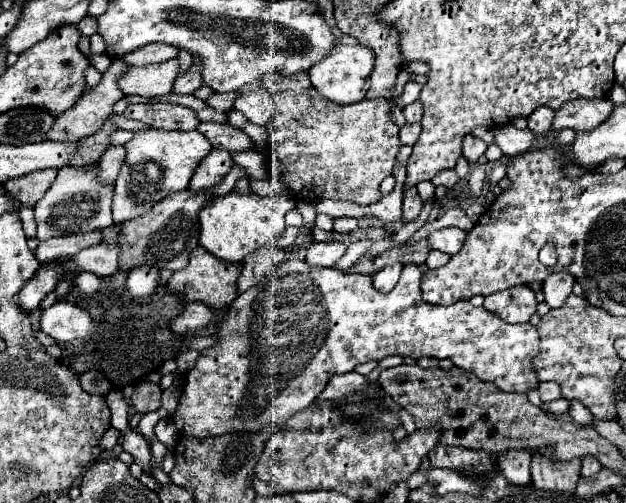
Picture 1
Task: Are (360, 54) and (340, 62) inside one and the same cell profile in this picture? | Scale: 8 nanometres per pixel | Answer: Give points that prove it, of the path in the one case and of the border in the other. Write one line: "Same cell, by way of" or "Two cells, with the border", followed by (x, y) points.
Same cell, by way of (345, 55)

